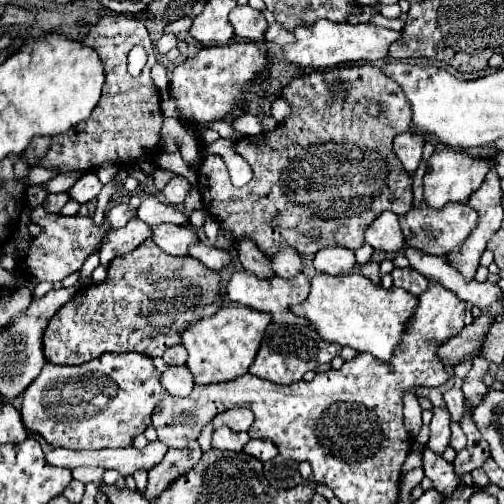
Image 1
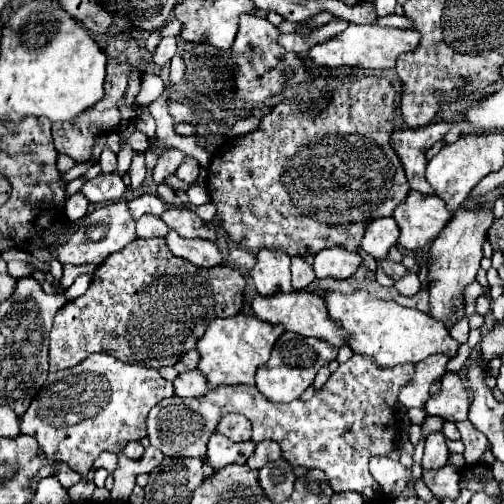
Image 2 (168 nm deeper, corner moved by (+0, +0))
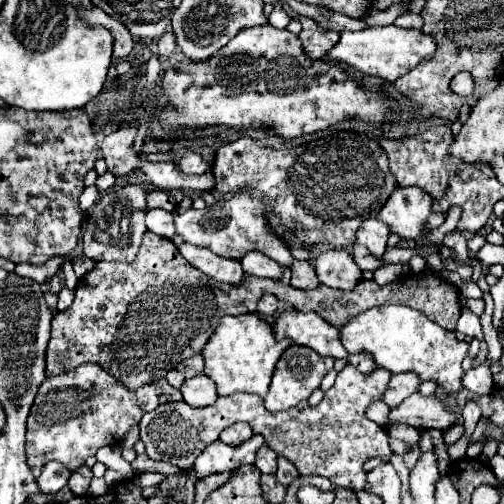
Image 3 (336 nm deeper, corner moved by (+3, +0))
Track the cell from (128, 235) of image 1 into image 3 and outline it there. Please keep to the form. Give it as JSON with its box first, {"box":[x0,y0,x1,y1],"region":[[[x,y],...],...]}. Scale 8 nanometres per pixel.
{"box":[145,210,175,238],"region":[[[147,210],[145,218],[147,230],[153,234],[159,234],[163,238],[173,238],[175,234],[175,224],[173,224],[173,214],[167,210]]]}

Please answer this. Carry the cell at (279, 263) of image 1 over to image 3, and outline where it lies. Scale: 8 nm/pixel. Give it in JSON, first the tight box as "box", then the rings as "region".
{"box":[291,260,319,290],"region":[[[293,260],[291,264],[291,286],[293,288],[301,288],[301,290],[311,290],[315,286],[319,286],[319,280],[315,276],[315,270],[309,262],[305,260]]]}

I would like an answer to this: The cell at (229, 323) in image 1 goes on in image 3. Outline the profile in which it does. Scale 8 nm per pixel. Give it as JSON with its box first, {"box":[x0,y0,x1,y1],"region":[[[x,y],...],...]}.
{"box":[201,314,291,398],"region":[[[257,314],[223,316],[201,352],[205,358],[205,374],[215,382],[217,394],[229,396],[233,392],[249,392],[263,398],[267,394],[273,368],[289,344],[291,340],[275,340],[271,336],[271,324],[261,320]]]}

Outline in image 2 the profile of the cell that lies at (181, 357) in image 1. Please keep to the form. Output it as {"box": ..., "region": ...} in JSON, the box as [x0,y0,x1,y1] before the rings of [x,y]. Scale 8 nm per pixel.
{"box":[174,350,200,372],"region":[[[190,350],[190,352],[186,352],[180,360],[178,360],[178,364],[174,366],[178,372],[188,372],[188,370],[194,370],[196,366],[198,366],[198,360],[200,360],[200,356],[198,356],[198,352],[196,350]]]}

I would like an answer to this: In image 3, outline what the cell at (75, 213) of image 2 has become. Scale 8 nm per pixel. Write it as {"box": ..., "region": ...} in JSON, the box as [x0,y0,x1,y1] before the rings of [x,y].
{"box":[79,185,99,210],"region":[[[95,185],[86,187],[85,190],[83,190],[83,194],[81,194],[81,200],[79,200],[81,210],[89,210],[89,208],[94,205],[98,194],[99,191]]]}

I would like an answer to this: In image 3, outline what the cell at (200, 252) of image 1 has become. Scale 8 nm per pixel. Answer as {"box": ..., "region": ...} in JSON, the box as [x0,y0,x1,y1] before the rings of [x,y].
{"box":[241,252,279,278],"region":[[[247,252],[241,258],[241,266],[245,274],[251,274],[251,276],[263,276],[263,278],[279,276],[279,264],[261,252]]]}

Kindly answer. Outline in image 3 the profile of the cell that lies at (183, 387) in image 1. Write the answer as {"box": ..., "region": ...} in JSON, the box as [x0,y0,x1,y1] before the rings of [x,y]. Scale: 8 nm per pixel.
{"box":[181,374,217,408],"region":[[[205,374],[203,376],[193,376],[193,378],[185,380],[183,386],[181,386],[181,394],[183,394],[183,400],[189,406],[197,406],[197,408],[209,406],[209,404],[213,404],[217,400],[215,384]]]}

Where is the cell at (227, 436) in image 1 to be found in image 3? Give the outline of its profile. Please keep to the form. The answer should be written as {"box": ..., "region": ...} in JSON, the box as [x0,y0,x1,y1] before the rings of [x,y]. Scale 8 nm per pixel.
{"box":[193,434,263,478],"region":[[[255,434],[245,444],[231,448],[229,444],[223,444],[221,440],[211,442],[195,460],[193,470],[197,478],[205,478],[211,474],[231,472],[233,468],[239,468],[243,464],[253,464],[257,448],[263,444],[263,436]]]}

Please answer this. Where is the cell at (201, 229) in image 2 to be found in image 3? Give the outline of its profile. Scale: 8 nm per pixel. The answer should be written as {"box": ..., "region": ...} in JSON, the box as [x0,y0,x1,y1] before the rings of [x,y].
{"box":[175,194,293,266],"region":[[[237,194],[233,198],[217,200],[213,206],[207,206],[203,210],[189,208],[187,212],[177,212],[175,228],[177,228],[177,234],[187,244],[209,248],[225,258],[241,260],[247,252],[259,250],[279,264],[291,266],[291,260],[293,260],[289,248],[275,236],[275,232],[271,228],[267,228],[265,220],[263,220],[263,202],[249,194]]]}

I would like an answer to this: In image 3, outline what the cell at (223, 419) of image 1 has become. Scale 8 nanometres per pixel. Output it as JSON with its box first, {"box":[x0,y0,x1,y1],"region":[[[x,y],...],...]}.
{"box":[219,424,253,446],"region":[[[233,424],[221,432],[219,440],[229,446],[239,446],[239,444],[247,442],[251,436],[253,436],[253,430],[249,424]]]}

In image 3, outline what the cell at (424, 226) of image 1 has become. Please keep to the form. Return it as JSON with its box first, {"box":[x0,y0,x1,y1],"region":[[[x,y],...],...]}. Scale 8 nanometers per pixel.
{"box":[379,188,431,240],"region":[[[397,188],[381,208],[379,220],[383,220],[391,232],[403,240],[417,240],[425,232],[425,222],[431,214],[431,206],[431,196],[421,188]]]}

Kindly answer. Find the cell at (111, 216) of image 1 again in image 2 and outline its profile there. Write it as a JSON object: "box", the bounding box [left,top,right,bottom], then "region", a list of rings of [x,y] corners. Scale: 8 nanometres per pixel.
{"box":[128,194,168,218],"region":[[[144,194],[144,196],[136,198],[136,200],[130,200],[128,208],[130,208],[134,218],[140,218],[144,214],[156,214],[156,216],[160,216],[168,208],[168,204],[164,200],[160,200],[158,196],[154,196],[154,194]]]}

